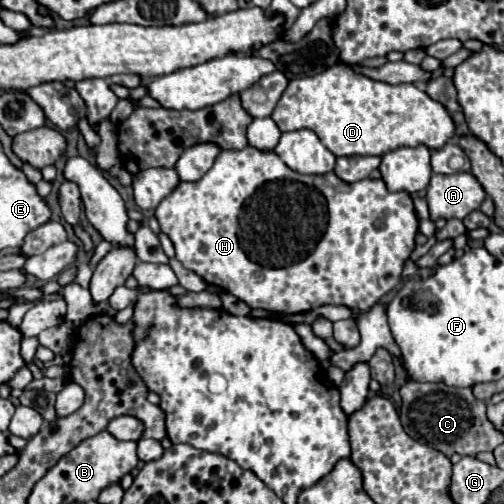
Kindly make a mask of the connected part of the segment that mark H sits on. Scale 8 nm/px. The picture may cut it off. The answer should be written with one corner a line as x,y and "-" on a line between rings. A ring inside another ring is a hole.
246,146
244,150
222,150
214,162
214,166
204,174
202,180
198,182
180,182
176,190
172,190
156,208
154,212
162,232
172,240
176,248
176,258
178,262
196,272
204,282
214,284
222,288
224,292
244,300
250,308
262,308
262,310
272,310
272,312
306,312
324,304
344,304
354,308
354,312
366,312
372,304
376,304
386,292
390,292
398,280
400,272
404,268
404,262
410,258
410,252
414,250
414,236
418,232
418,218
414,212
414,204
406,192
388,192
386,184
382,180
360,180
354,184
340,182
336,174
328,172
322,176
308,176
308,174
298,174
294,170
288,170
284,162
274,152
262,152
258,148
-
254,196
254,206
246,206
246,200
-
376,220
382,222
382,228
376,228

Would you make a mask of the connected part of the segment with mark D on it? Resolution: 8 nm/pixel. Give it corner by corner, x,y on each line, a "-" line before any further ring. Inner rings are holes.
336,64
312,78
294,78
290,80
286,92
282,94
280,102
272,112
272,120
282,132
310,128
322,140
322,144
334,156
384,156
390,150
402,146
418,146
424,144
430,150
440,150
452,136
454,136
454,122
446,108
432,100
424,90
414,84
400,84
392,86
386,82
376,82
356,74
346,64

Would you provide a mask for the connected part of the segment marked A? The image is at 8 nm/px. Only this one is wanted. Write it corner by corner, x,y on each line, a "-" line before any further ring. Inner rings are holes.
456,172
456,174
432,174
426,202
430,220
462,220
470,212
478,210
482,200
486,198
482,186
470,172

